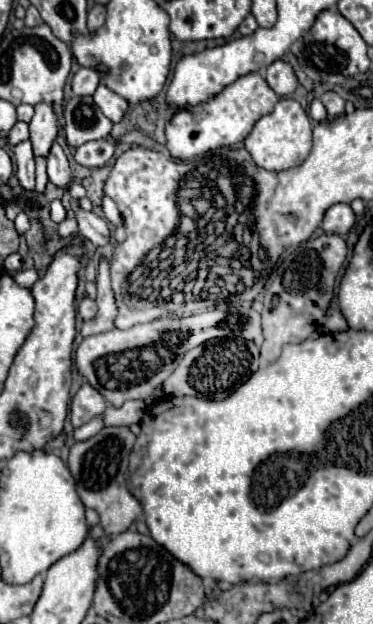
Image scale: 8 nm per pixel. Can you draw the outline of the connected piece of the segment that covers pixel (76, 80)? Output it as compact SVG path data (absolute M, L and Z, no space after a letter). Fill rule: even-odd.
M80 68L72 78L72 92L74 96L92 96L98 88L98 74L88 68Z

